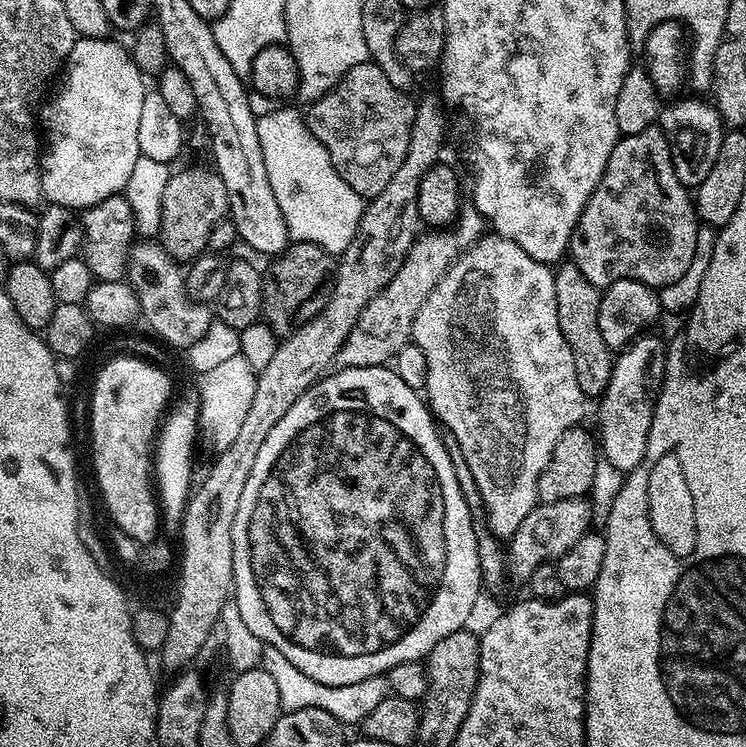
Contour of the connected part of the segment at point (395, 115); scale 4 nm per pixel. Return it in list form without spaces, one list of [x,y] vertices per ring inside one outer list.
[[[359,64],[329,90],[311,102],[306,112],[308,129],[326,150],[334,170],[362,197],[382,194],[386,182],[394,178],[410,146],[410,130],[416,104],[408,92],[398,90],[377,64]]]

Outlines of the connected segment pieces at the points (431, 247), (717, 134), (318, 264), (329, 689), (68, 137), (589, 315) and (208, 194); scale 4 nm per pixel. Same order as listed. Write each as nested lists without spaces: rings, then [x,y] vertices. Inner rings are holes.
[[[464,206],[451,226],[417,235],[398,274],[394,274],[394,278],[386,282],[384,289],[371,300],[366,310],[362,310],[354,330],[350,330],[346,342],[340,347],[335,363],[340,368],[378,368],[395,360],[398,350],[412,340],[412,327],[418,318],[418,310],[422,310],[434,286],[438,286],[460,253],[466,248],[473,248],[485,232],[483,214],[475,206]]]
[[[686,98],[659,110],[657,125],[664,131],[671,146],[671,161],[674,162],[678,180],[687,188],[695,188],[710,174],[714,161],[718,158],[719,147],[726,131],[721,116],[714,104],[696,98]]]
[[[292,242],[269,264],[272,265],[269,266],[268,272],[266,268],[266,275],[263,277],[264,306],[262,316],[272,333],[277,338],[283,338],[296,331],[302,320],[300,311],[311,302],[312,295],[323,284],[325,287],[326,281],[333,271],[334,260],[317,244]]]
[[[265,647],[260,663],[278,686],[278,698],[284,712],[317,708],[334,714],[334,718],[338,718],[345,726],[359,725],[366,714],[370,714],[370,710],[374,710],[374,706],[378,706],[378,702],[389,695],[388,682],[384,676],[371,676],[350,686],[326,686],[322,682],[314,682],[314,678],[306,678],[306,674],[302,674],[302,670],[298,670],[298,666],[294,666],[294,662],[290,662],[290,658],[282,654],[282,650]]]
[[[112,38],[77,39],[63,69],[60,89],[48,108],[48,128],[56,137],[49,144],[47,141],[40,162],[40,190],[47,203],[83,210],[102,202],[102,198],[110,198],[125,191],[127,179],[141,156],[138,121],[142,115],[142,98],[146,91],[144,81],[146,76],[135,65],[132,53],[125,45],[123,48],[115,44]]]
[[[564,262],[555,269],[554,298],[558,302],[558,326],[570,346],[570,354],[574,354],[574,378],[586,398],[604,395],[614,363],[613,349],[606,346],[598,330],[600,294],[601,289],[586,282],[586,274],[582,274],[576,264]]]
[[[211,167],[172,172],[167,177],[162,195],[158,243],[175,261],[191,262],[208,248],[210,230],[227,216],[226,186],[222,186],[222,178],[218,178]]]

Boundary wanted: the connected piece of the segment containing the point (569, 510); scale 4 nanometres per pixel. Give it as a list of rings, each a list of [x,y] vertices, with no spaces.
[[[587,499],[567,500],[566,502],[537,503],[536,507],[522,518],[522,526],[514,530],[507,541],[508,574],[513,581],[527,582],[534,570],[543,564],[551,564],[560,559],[578,538],[585,536],[593,527],[592,506]]]

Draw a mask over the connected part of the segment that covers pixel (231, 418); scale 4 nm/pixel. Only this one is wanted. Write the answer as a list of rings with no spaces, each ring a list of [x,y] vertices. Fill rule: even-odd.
[[[242,354],[214,366],[199,375],[197,385],[200,392],[200,432],[209,440],[213,451],[219,452],[234,442],[243,425],[247,411],[254,400],[257,373]]]

